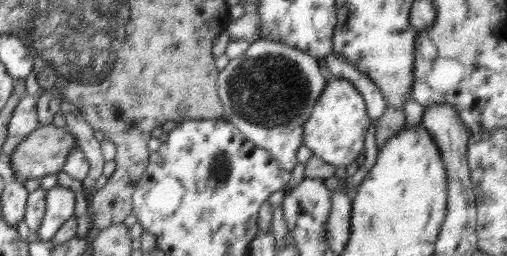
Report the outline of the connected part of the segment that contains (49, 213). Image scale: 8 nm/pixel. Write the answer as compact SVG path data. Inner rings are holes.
M59 185L47 190L45 195L46 211L37 234L40 240L51 240L62 224L74 215L76 199L72 189Z

